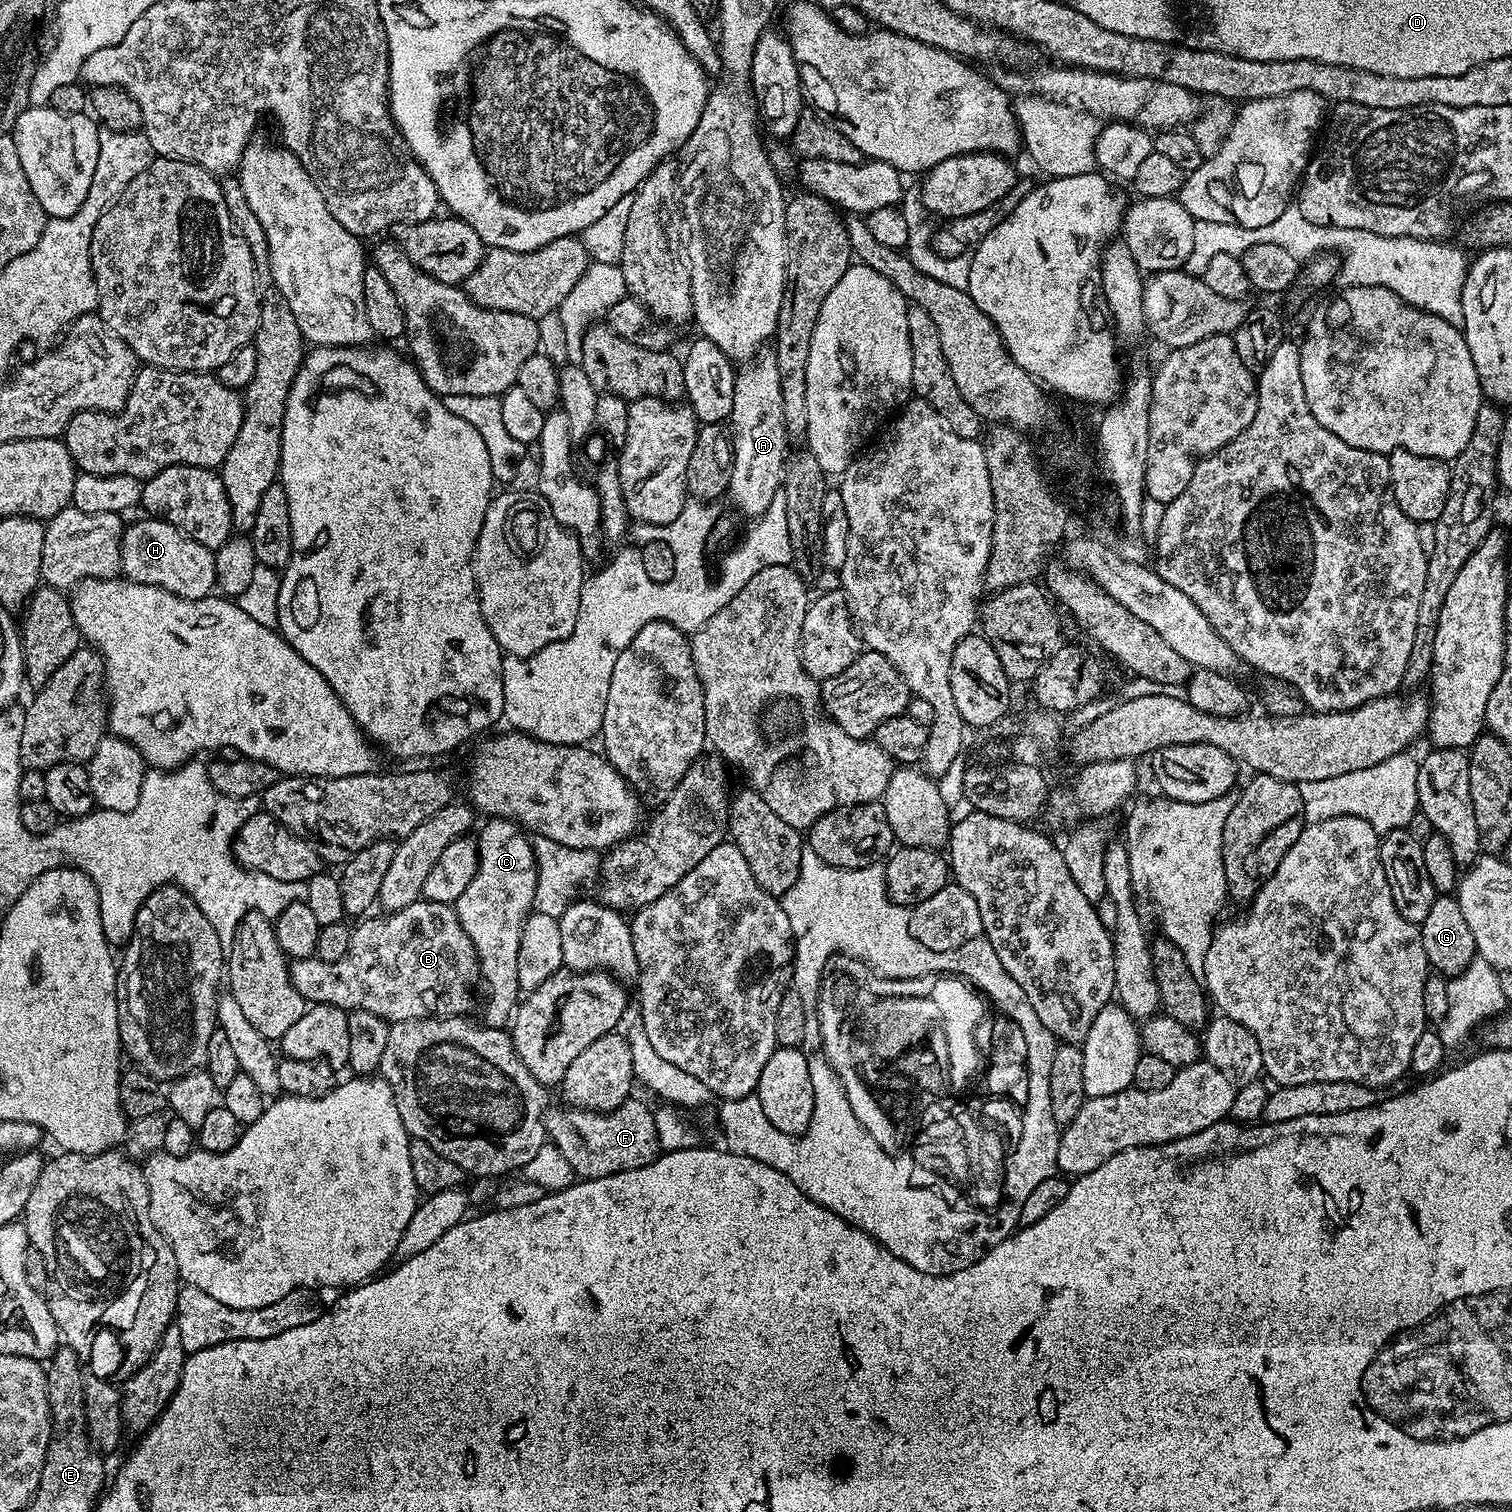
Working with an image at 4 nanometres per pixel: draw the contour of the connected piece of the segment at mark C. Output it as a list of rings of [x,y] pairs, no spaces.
[[[488,818],[483,822],[484,829],[481,830],[480,836],[478,835],[476,873],[470,878],[470,886],[462,890],[462,898],[456,900],[454,907],[462,930],[466,932],[474,946],[481,969],[486,970],[486,976],[488,972],[488,988],[492,993],[488,996],[488,1009],[485,1010],[483,1019],[489,1028],[504,1028],[511,1021],[522,996],[522,989],[518,982],[518,946],[520,936],[524,933],[524,922],[533,911],[536,859],[532,853],[532,843],[519,824],[514,823],[513,820],[495,818]]]

